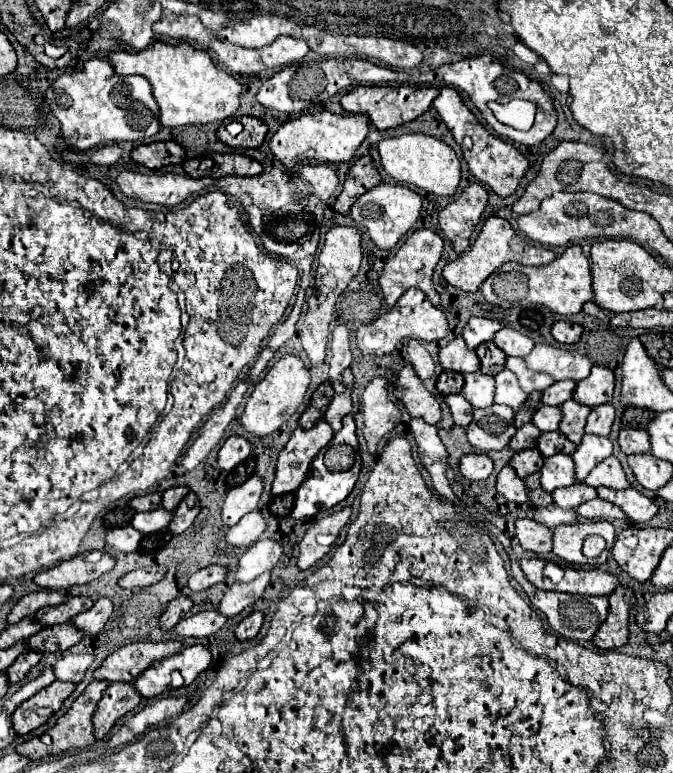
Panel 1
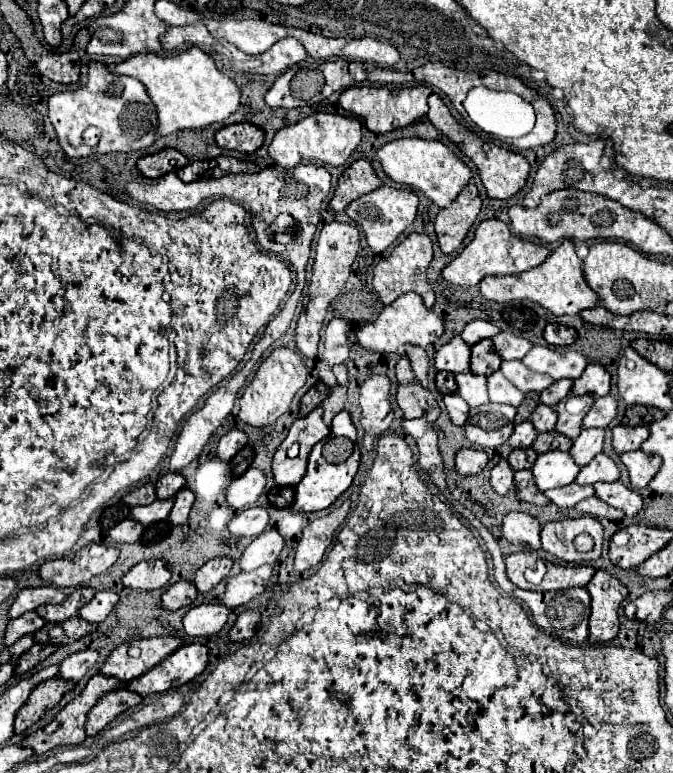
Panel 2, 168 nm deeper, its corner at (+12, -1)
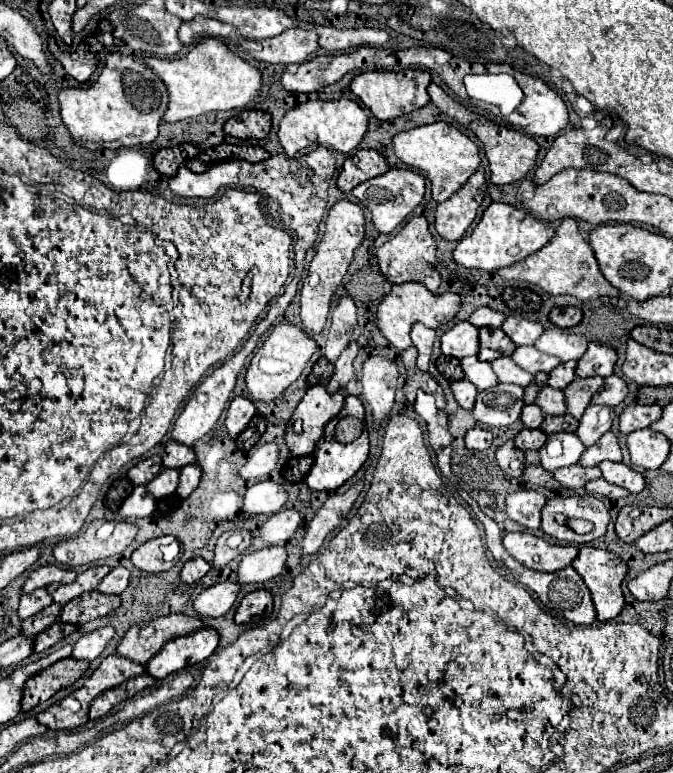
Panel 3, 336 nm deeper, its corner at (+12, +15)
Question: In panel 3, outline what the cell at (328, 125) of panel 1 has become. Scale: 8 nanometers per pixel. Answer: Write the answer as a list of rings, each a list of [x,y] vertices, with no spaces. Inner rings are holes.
[[[342,98],[342,100],[336,100],[336,102],[322,102],[322,100],[314,100],[314,102],[306,102],[306,104],[300,104],[298,108],[290,110],[282,122],[280,122],[280,130],[278,130],[278,138],[280,138],[280,144],[284,148],[284,152],[294,158],[302,148],[308,148],[310,144],[318,142],[326,148],[332,148],[332,150],[338,150],[338,152],[352,152],[364,132],[366,132],[366,126],[368,126],[368,110],[362,108],[358,102],[354,100],[348,100],[348,98]]]

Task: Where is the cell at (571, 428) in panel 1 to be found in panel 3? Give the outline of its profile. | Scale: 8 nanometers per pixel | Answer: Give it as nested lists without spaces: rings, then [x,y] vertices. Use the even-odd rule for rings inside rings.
[[[594,376],[594,378],[576,378],[572,384],[568,384],[564,388],[564,396],[566,396],[566,412],[574,418],[580,418],[582,412],[588,408],[590,398],[598,392],[598,388],[602,386],[604,378]]]

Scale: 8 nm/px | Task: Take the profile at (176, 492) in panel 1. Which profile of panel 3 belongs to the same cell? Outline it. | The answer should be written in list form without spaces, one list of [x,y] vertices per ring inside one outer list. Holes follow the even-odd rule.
[[[168,440],[166,448],[164,448],[164,456],[162,456],[162,466],[164,468],[184,468],[188,464],[194,464],[196,462],[196,454],[192,448],[180,444],[180,442],[174,442],[174,440]]]

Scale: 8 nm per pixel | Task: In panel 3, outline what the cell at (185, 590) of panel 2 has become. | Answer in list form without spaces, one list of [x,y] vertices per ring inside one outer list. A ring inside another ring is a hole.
[[[194,558],[194,560],[188,560],[180,572],[180,580],[184,580],[186,584],[194,584],[198,582],[206,572],[210,570],[210,564],[202,558]]]

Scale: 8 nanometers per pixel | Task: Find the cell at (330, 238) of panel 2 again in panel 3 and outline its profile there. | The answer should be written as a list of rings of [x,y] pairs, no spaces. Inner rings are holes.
[[[340,200],[336,202],[326,218],[326,226],[324,226],[324,236],[316,248],[316,256],[310,262],[310,274],[308,274],[308,286],[302,286],[300,292],[300,320],[302,320],[302,328],[310,334],[320,334],[326,318],[328,318],[328,310],[332,304],[332,296],[336,286],[342,282],[346,268],[352,260],[354,250],[360,246],[360,242],[364,240],[364,212],[358,204],[348,202],[348,200]]]

